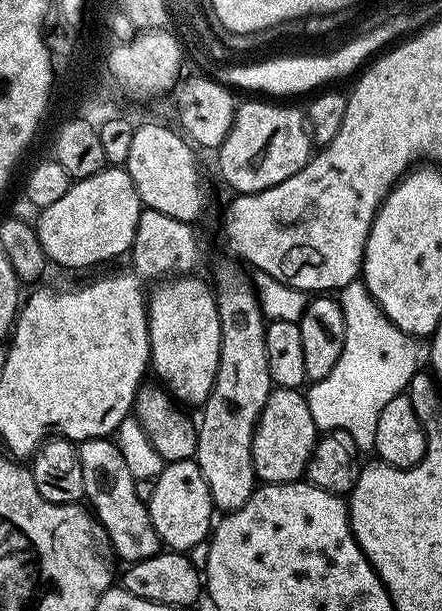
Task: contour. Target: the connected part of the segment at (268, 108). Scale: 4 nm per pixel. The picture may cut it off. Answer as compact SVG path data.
M269 99L257 100L261 101L242 100L238 104L231 131L227 131L227 139L215 153L222 179L237 195L258 193L283 183L283 179L291 179L311 156L311 133L302 110L300 113L285 105L272 105L274 102Z

